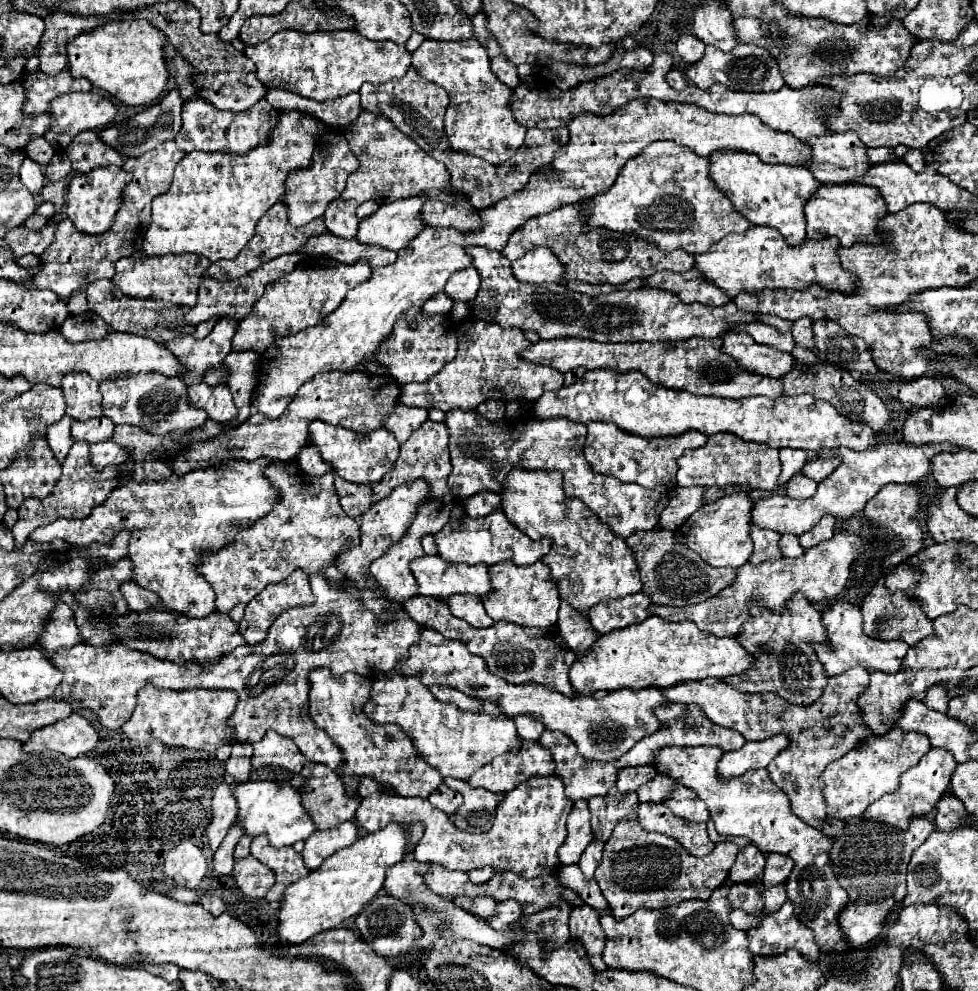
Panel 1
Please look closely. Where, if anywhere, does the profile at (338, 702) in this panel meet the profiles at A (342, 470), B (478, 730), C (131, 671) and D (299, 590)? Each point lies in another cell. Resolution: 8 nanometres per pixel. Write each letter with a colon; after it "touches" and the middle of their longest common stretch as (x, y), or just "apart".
A: apart
B: touches (401, 729)
C: touches (309, 710)
D: apart

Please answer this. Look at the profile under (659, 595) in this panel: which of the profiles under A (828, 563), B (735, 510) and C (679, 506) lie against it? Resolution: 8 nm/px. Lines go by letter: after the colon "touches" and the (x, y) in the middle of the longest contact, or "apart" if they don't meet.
A: touches (702, 601)
B: touches (699, 554)
C: touches (665, 528)

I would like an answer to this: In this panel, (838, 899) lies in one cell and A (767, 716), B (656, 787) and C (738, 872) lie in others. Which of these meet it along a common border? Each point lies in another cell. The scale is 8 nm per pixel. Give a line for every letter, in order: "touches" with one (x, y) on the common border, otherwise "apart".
A: touches (789, 803)
B: touches (667, 775)
C: touches (759, 848)

